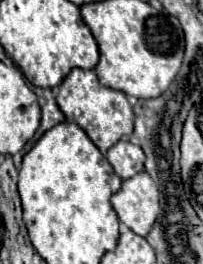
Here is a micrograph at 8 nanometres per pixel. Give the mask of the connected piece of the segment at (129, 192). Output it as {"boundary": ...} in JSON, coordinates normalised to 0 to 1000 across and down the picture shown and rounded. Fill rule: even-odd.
{"boundary":[[[719,648],[621,678],[601,716],[552,739],[552,784],[591,837],[670,890],[719,898],[788,807],[788,731]]]}

